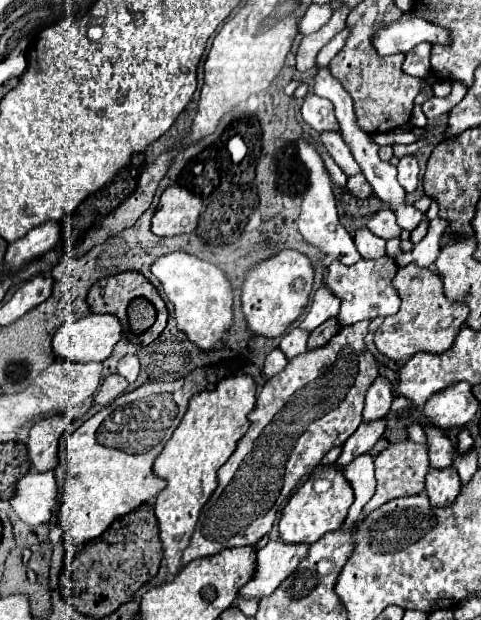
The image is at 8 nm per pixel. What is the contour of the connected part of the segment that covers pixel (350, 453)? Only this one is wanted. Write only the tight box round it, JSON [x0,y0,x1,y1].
[334,419,386,469]

